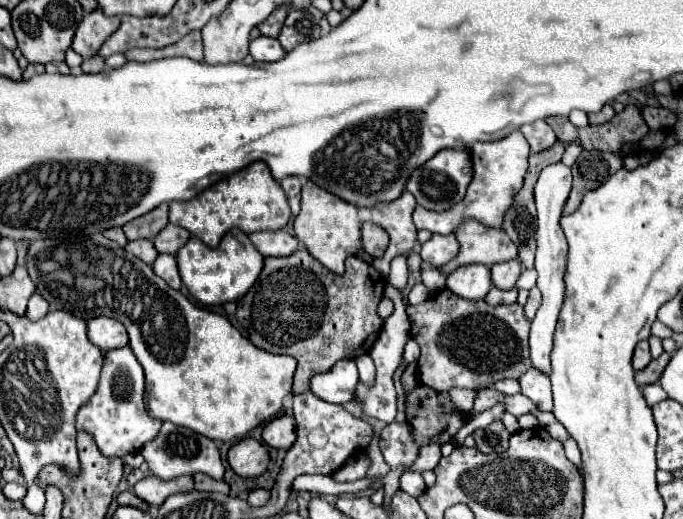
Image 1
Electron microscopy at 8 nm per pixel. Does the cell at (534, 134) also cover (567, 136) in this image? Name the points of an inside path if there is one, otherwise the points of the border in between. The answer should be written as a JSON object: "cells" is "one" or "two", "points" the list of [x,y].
{"cells":"two","points":[[546,120],[547,124],[549,124],[549,126],[553,129],[553,132],[555,132],[558,141]]}

